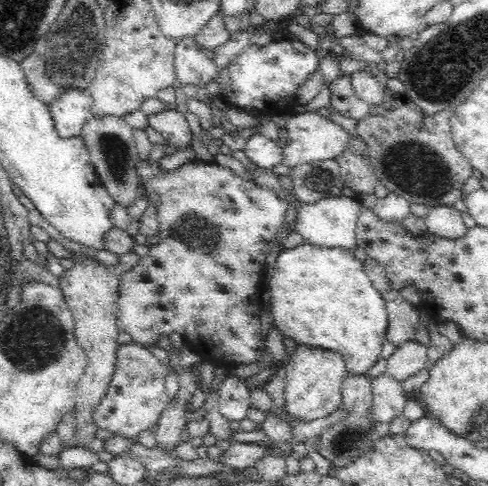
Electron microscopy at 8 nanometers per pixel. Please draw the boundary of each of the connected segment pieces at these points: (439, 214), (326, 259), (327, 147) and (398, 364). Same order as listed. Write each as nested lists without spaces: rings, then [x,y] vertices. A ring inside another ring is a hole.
[[[440,204],[430,207],[428,214],[424,217],[428,232],[448,240],[462,238],[466,235],[467,228],[460,214],[460,210],[457,210],[454,205]]]
[[[308,242],[294,248],[284,249],[279,252],[276,259],[276,264],[270,272],[271,278],[266,280],[266,288],[271,296],[269,304],[271,305],[271,313],[274,318],[274,326],[276,326],[282,334],[288,336],[297,343],[302,343],[308,346],[318,346],[326,350],[339,352],[345,360],[345,369],[349,375],[365,374],[366,371],[376,364],[381,352],[382,342],[387,338],[387,328],[389,318],[387,317],[387,308],[385,300],[381,295],[381,291],[374,288],[373,282],[368,274],[366,274],[364,263],[354,256],[353,250],[342,247],[322,247],[316,246],[312,242]]]
[[[304,112],[296,114],[287,120],[285,126],[285,160],[284,165],[293,167],[296,165],[312,162],[335,159],[350,142],[352,136],[340,124],[336,124],[328,117],[317,113]]]
[[[415,338],[406,340],[397,346],[397,349],[387,358],[385,373],[397,381],[404,380],[419,370],[425,368],[427,346]]]

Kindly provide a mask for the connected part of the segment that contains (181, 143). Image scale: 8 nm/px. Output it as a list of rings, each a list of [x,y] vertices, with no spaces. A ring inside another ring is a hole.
[[[165,107],[156,114],[147,115],[146,126],[162,134],[168,143],[172,142],[178,149],[184,149],[191,144],[190,127],[184,115],[176,108]]]

